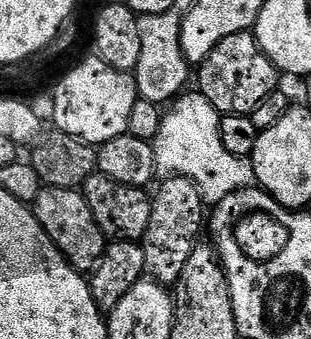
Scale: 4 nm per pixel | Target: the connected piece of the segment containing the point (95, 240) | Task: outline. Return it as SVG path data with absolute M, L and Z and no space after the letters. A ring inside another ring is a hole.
M44 186L41 194L37 194L33 211L37 222L41 222L45 234L55 243L59 253L79 272L94 273L109 240L101 226L97 226L97 218L93 218L93 210L89 210L89 202L83 197L82 191Z

